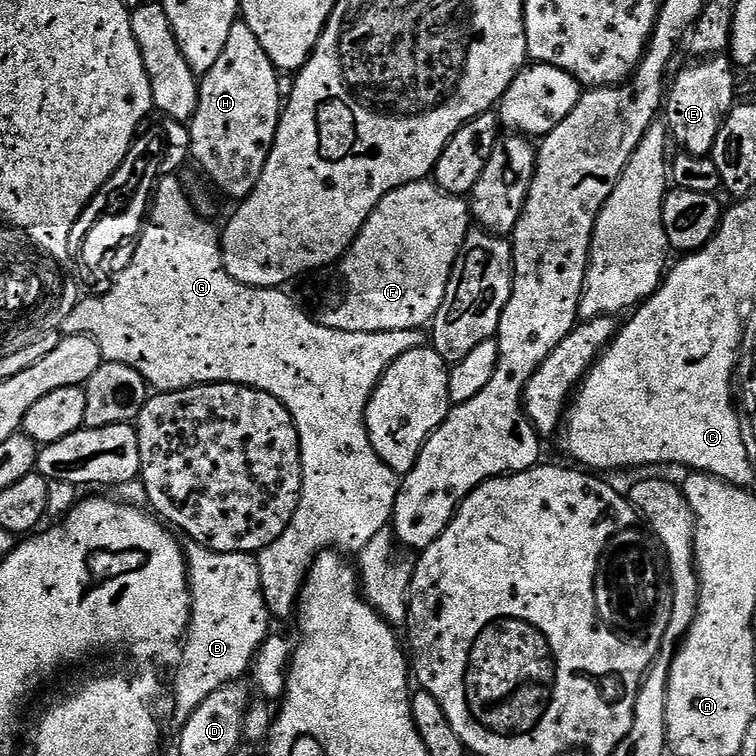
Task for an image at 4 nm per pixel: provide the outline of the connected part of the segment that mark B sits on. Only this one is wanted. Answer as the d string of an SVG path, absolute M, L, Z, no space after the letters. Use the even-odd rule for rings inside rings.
M185 543L185 556L188 566L188 588L191 590L191 622L185 633L182 662L172 684L172 730L179 732L182 726L197 710L202 702L222 686L237 683L251 669L256 652L270 634L272 615L266 606L264 587L261 584L261 571L258 570L256 556L247 552L218 552L198 543Z

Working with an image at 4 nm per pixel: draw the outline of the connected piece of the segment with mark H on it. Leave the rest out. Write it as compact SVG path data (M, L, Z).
M238 22L230 26L230 38L226 38L226 46L222 46L218 62L214 62L214 66L210 66L210 70L203 73L199 81L200 100L190 121L190 156L193 161L197 160L201 170L234 200L244 199L251 194L254 186L258 186L258 178L262 178L266 158L270 158L282 111L279 78L281 79L278 69L270 62L266 50L262 50L262 42L254 38L254 30L250 30L250 26L243 22Z

